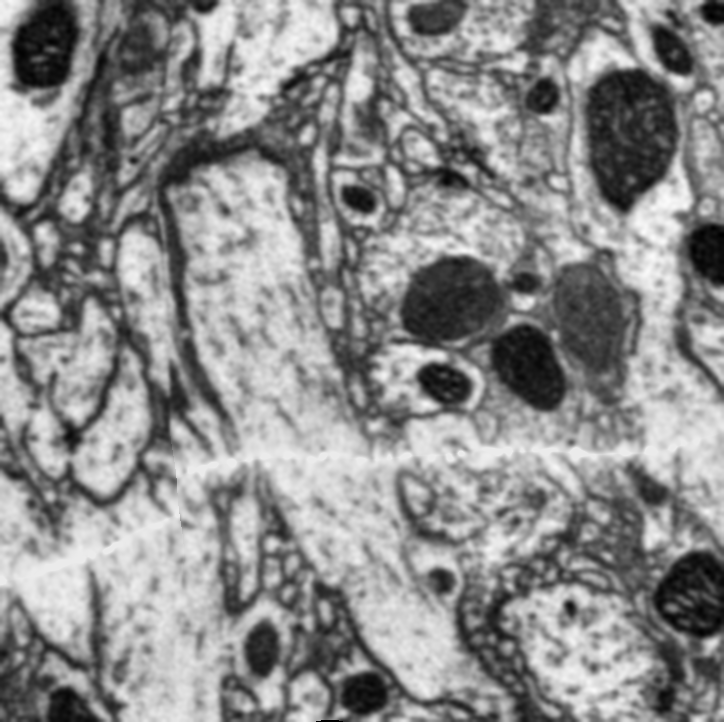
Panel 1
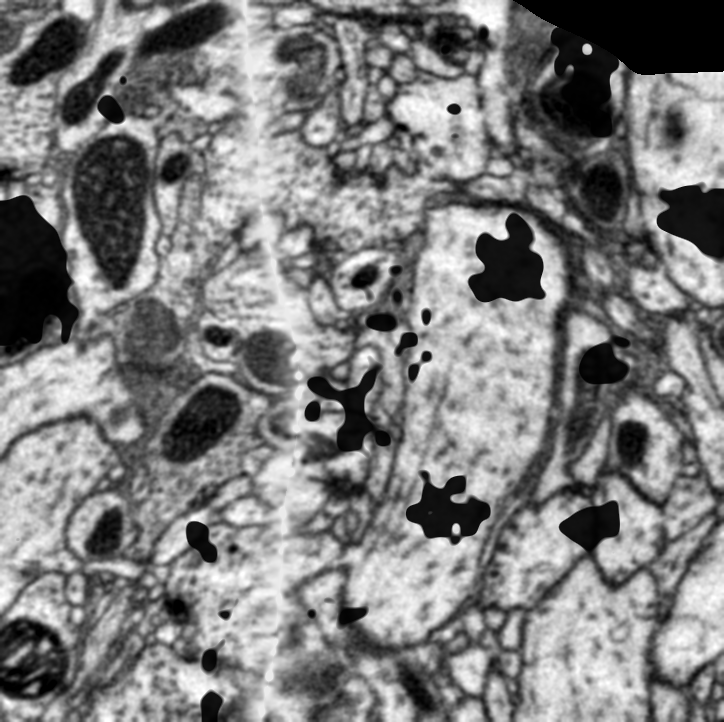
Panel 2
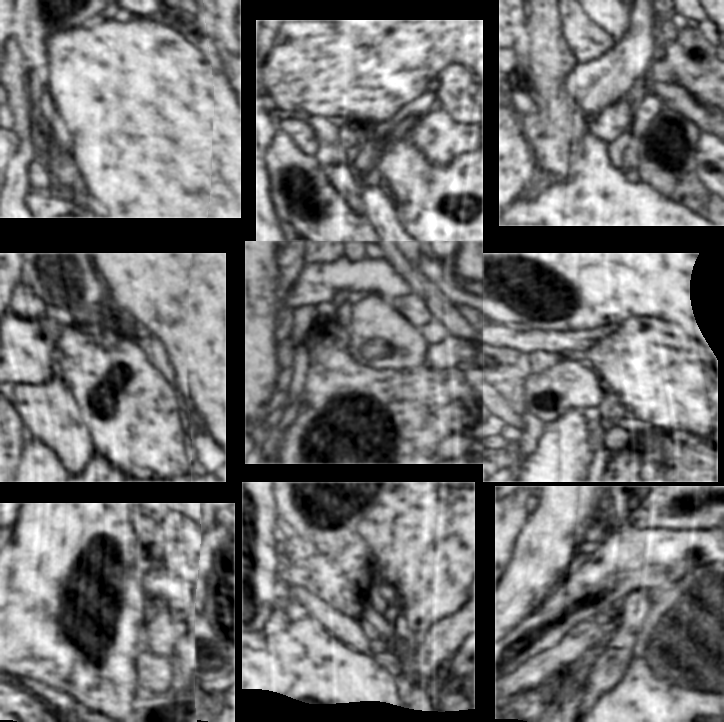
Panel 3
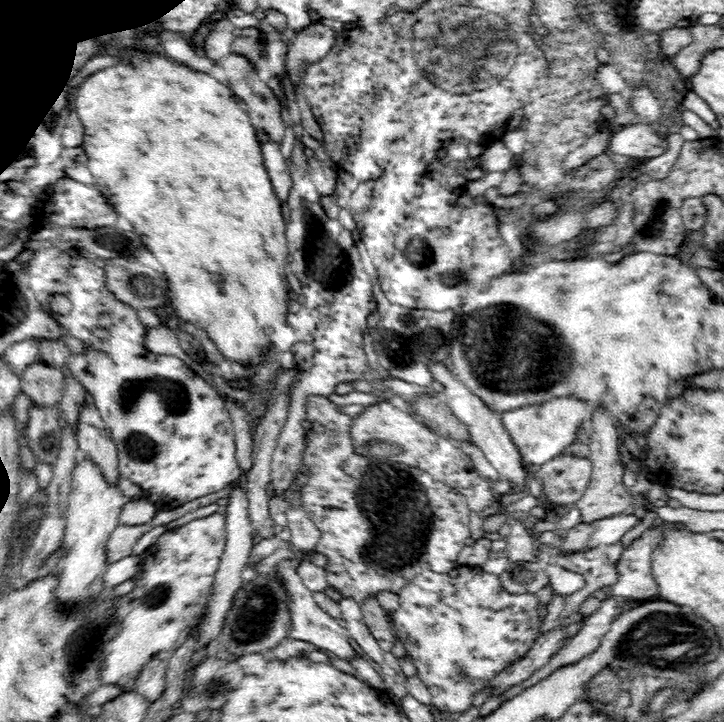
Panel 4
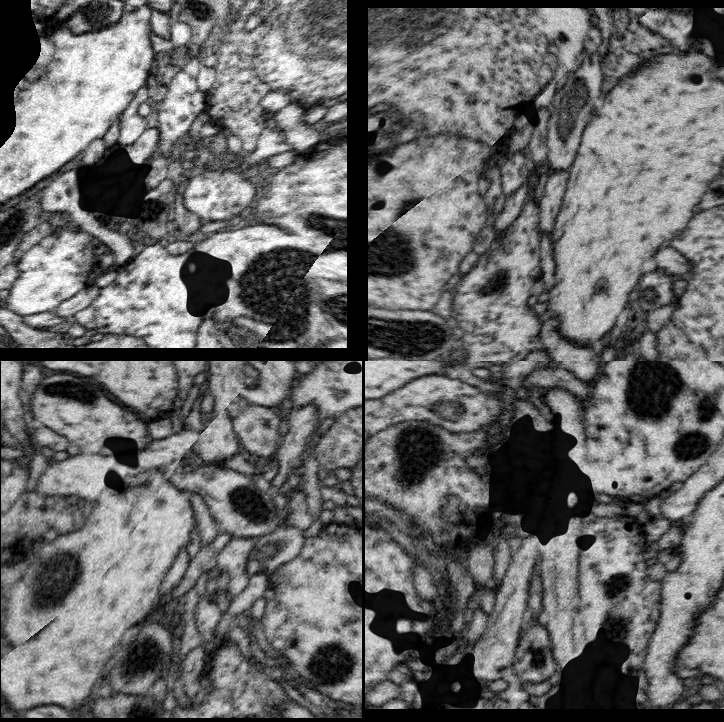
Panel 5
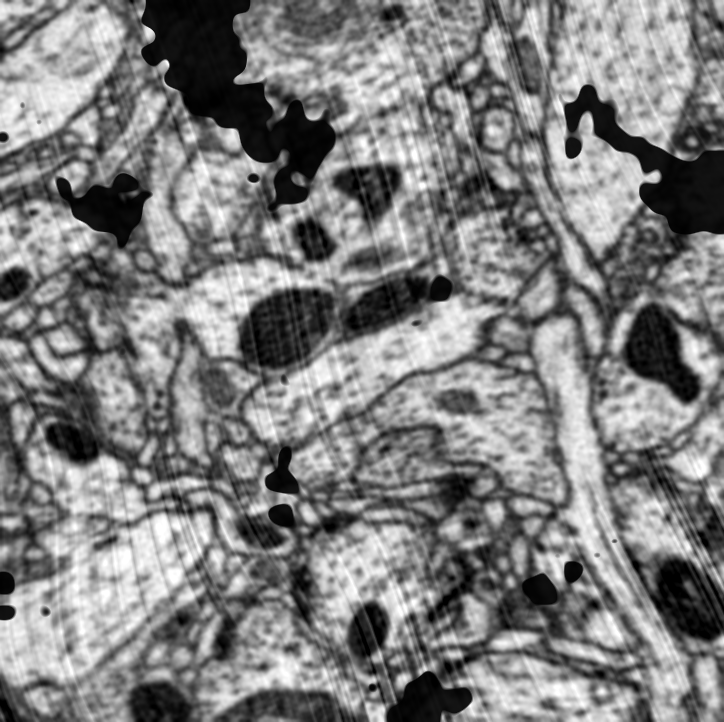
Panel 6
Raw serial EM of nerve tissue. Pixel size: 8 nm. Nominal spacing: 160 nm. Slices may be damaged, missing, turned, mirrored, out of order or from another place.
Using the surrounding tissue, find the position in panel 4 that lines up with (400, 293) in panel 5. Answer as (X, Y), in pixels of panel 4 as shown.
(391, 281)

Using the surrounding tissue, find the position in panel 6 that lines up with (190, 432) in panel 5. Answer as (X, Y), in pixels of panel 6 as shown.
(150, 497)

